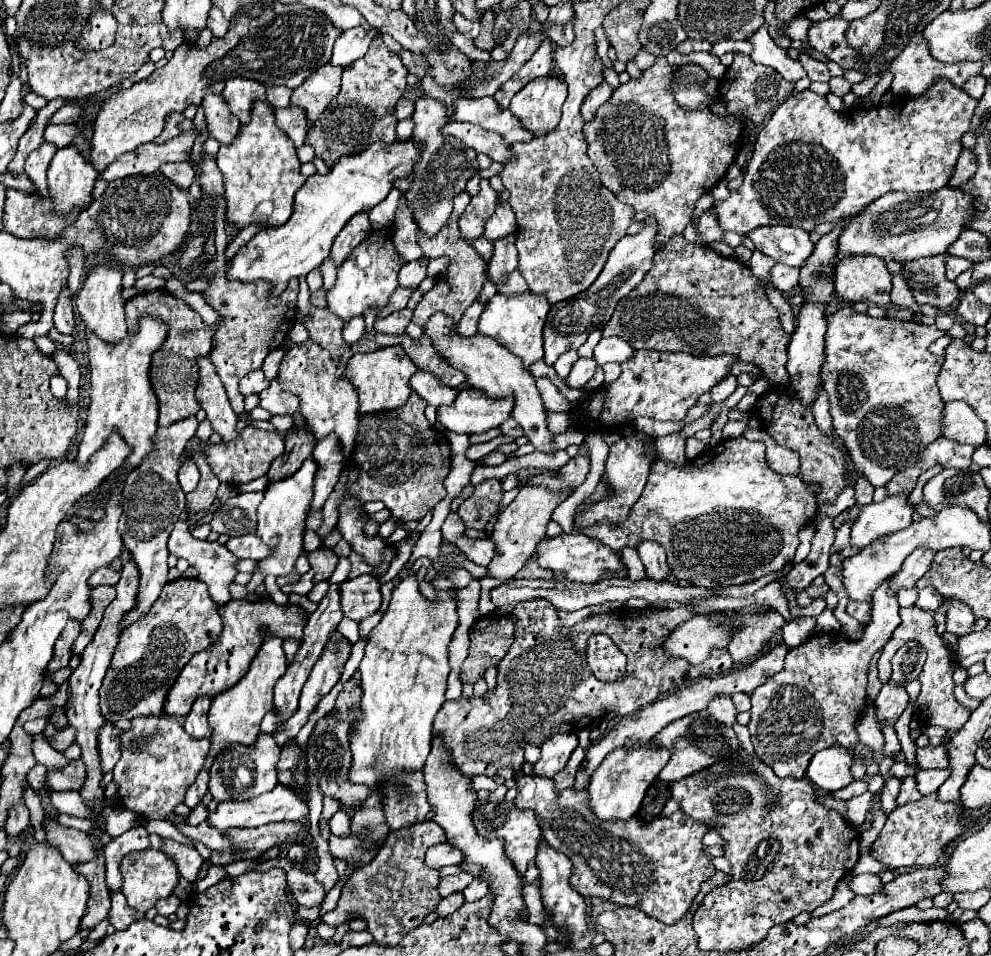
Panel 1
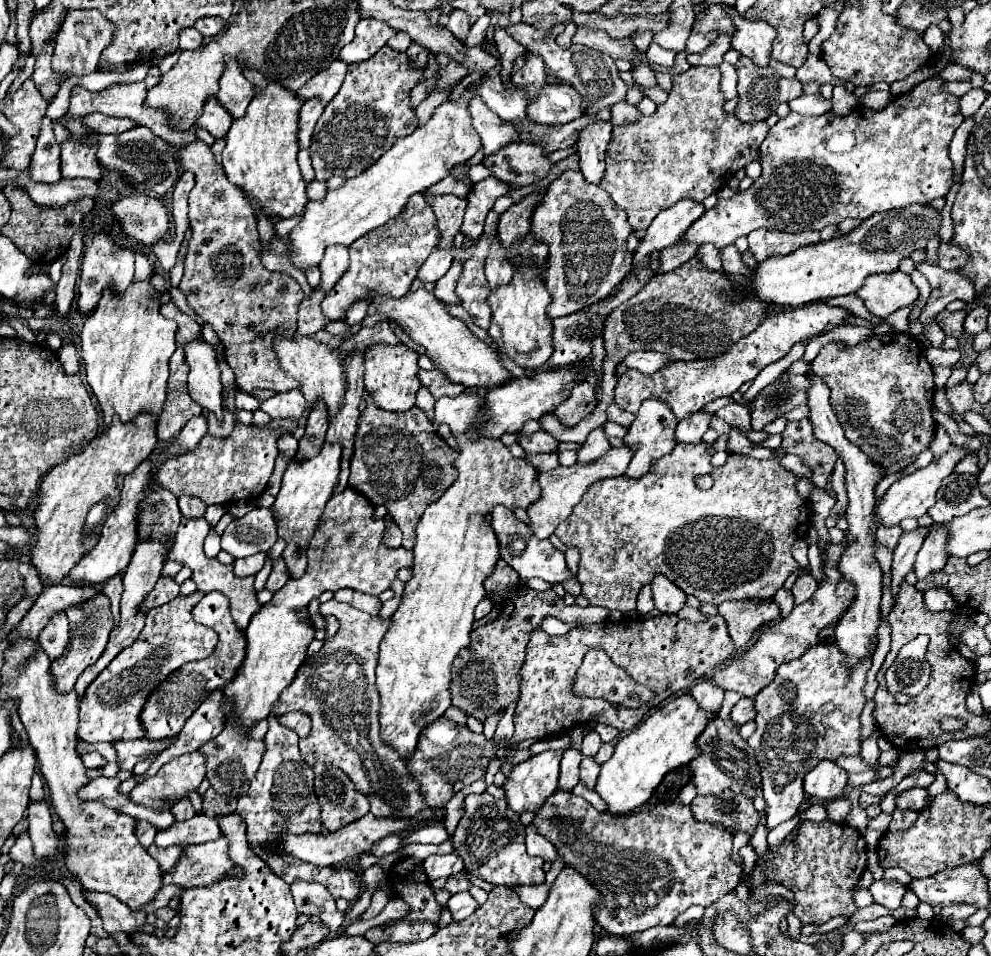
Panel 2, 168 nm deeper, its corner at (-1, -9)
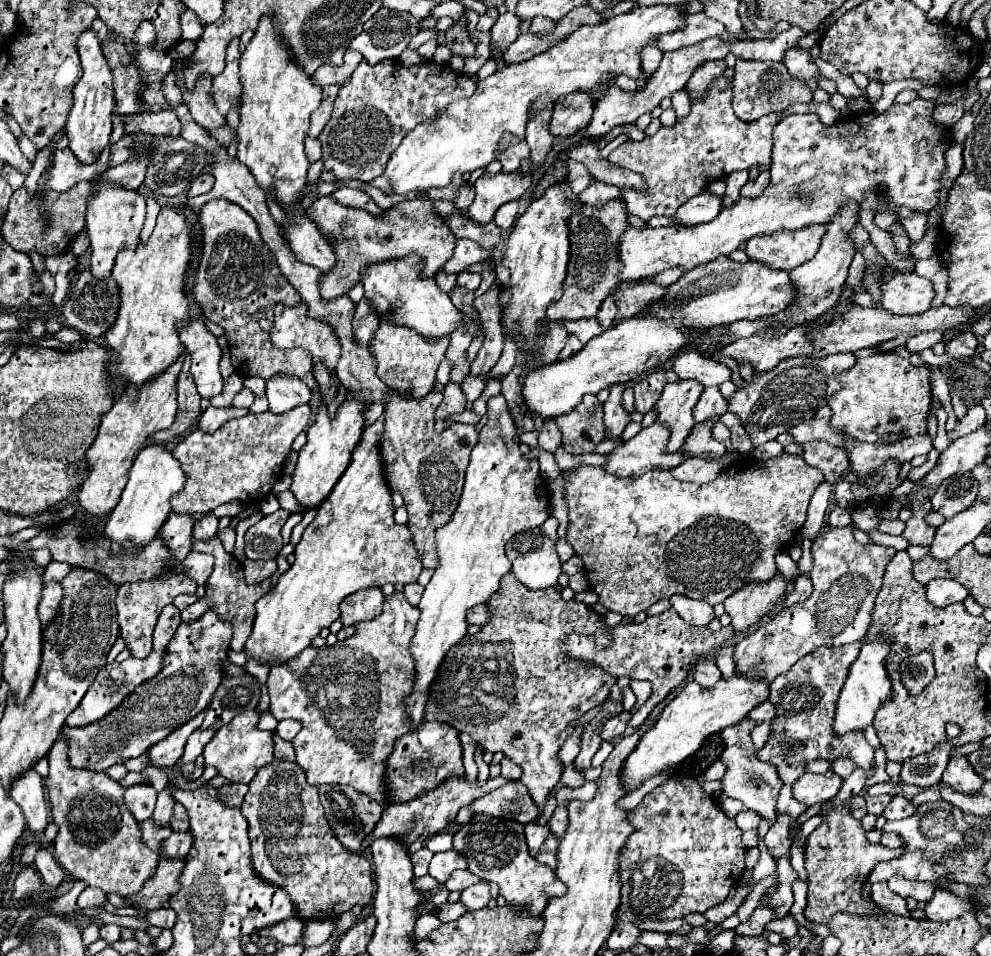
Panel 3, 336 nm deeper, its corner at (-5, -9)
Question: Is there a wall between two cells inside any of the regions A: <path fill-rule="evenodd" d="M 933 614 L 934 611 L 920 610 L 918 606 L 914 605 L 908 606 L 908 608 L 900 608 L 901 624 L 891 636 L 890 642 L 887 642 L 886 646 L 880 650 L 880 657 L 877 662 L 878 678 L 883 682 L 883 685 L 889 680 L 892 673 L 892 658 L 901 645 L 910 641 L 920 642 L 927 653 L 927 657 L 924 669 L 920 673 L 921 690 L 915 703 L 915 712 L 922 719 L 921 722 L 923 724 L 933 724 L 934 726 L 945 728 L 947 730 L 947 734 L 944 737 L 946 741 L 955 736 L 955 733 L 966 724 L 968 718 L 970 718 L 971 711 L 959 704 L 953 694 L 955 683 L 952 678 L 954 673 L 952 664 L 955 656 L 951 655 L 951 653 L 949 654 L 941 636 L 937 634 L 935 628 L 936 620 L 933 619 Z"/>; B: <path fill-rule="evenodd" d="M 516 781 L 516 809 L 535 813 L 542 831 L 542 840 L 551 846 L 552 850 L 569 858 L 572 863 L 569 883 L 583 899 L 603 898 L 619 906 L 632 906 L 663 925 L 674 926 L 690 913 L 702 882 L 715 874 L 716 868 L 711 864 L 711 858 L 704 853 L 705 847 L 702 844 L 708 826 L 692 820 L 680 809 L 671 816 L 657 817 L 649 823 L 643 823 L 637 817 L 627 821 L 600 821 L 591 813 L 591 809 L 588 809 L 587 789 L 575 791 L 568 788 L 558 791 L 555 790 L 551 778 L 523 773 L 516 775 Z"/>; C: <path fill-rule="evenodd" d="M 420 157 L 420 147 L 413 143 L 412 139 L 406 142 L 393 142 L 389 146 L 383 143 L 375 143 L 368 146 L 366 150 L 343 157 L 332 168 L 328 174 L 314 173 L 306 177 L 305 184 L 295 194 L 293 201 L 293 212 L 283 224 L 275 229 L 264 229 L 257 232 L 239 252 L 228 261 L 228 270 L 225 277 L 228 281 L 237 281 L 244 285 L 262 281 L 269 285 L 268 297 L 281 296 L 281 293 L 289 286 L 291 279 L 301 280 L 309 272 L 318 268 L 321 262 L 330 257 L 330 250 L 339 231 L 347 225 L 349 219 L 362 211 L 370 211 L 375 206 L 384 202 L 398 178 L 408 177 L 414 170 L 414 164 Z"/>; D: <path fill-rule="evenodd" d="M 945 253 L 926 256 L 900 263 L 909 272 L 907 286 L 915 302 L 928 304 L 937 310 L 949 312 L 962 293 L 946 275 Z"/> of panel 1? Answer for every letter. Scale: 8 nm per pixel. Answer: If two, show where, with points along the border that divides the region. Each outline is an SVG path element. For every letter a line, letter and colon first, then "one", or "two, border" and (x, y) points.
A: one
B: one
C: one
D: one

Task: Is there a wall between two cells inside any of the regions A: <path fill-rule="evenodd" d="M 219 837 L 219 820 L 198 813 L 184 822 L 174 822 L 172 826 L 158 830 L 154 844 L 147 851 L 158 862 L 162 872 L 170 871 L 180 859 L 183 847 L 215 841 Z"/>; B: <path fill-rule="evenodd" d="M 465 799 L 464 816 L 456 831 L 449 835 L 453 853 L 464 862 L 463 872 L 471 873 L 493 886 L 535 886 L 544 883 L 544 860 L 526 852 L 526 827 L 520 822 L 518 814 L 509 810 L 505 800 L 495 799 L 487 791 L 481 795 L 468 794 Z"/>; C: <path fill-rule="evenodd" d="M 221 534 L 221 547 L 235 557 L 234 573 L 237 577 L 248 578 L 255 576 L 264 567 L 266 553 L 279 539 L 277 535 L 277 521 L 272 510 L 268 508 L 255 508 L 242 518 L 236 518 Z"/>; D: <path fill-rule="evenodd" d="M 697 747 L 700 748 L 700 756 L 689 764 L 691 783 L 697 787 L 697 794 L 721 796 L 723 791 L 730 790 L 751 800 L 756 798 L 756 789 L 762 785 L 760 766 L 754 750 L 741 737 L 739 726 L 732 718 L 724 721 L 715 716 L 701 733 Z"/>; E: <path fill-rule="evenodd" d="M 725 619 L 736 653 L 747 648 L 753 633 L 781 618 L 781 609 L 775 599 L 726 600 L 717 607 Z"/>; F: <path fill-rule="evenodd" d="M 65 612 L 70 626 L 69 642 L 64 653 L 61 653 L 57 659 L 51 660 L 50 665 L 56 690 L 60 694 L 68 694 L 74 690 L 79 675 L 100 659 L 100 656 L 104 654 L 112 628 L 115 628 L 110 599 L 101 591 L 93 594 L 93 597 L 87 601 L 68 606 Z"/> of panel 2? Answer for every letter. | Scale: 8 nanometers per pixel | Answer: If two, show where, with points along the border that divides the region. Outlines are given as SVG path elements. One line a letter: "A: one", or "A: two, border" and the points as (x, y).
A: two, border (154, 844), (163, 847), (176, 845), (182, 848)
B: one
C: two, border (265, 554), (261, 552), (236, 559)
D: one
E: one
F: one

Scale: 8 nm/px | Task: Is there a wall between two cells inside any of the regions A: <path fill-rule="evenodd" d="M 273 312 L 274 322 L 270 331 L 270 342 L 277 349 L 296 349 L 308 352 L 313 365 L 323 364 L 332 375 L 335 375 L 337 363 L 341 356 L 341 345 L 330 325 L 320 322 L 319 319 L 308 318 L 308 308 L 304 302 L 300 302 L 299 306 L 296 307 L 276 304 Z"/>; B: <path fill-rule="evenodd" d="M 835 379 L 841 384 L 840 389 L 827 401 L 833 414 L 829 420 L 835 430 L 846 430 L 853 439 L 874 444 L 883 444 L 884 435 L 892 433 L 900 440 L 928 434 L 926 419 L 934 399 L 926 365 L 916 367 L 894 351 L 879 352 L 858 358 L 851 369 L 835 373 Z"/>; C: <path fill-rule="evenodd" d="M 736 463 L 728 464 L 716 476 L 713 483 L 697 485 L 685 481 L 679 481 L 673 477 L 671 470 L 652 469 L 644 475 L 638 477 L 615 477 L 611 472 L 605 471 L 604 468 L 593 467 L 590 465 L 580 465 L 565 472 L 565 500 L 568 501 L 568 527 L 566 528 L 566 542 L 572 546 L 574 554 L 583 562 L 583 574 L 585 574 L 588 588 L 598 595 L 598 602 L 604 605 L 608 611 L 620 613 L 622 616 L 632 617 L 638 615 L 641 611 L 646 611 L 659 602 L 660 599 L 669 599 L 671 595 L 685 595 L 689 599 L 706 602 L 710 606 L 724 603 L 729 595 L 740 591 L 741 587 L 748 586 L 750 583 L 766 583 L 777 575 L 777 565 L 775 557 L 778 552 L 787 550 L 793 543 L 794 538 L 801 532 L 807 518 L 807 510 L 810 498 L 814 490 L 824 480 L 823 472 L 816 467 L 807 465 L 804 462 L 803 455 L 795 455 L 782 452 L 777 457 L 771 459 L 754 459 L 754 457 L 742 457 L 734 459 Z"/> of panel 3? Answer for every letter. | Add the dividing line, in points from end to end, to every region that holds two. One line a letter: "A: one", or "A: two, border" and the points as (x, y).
A: one
B: one
C: one

